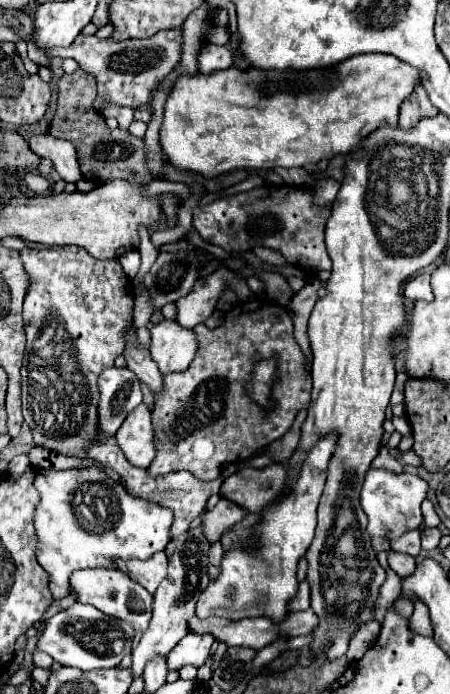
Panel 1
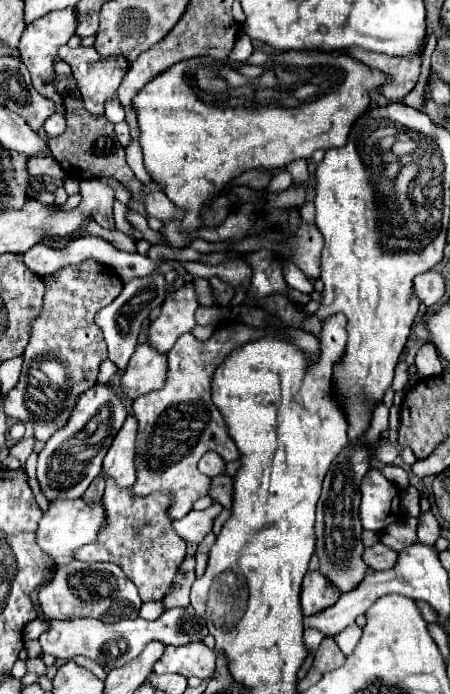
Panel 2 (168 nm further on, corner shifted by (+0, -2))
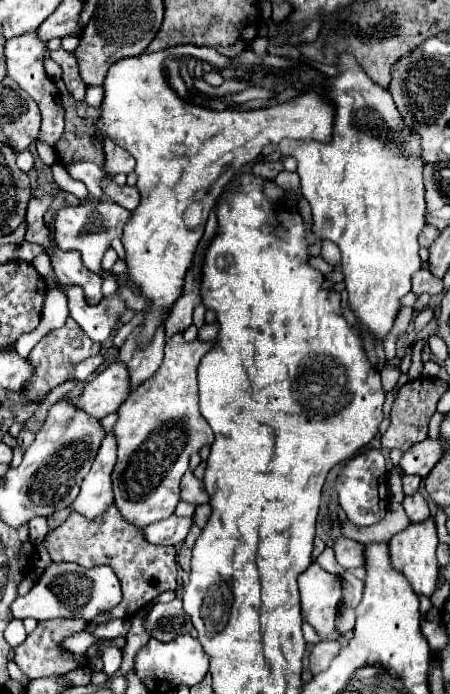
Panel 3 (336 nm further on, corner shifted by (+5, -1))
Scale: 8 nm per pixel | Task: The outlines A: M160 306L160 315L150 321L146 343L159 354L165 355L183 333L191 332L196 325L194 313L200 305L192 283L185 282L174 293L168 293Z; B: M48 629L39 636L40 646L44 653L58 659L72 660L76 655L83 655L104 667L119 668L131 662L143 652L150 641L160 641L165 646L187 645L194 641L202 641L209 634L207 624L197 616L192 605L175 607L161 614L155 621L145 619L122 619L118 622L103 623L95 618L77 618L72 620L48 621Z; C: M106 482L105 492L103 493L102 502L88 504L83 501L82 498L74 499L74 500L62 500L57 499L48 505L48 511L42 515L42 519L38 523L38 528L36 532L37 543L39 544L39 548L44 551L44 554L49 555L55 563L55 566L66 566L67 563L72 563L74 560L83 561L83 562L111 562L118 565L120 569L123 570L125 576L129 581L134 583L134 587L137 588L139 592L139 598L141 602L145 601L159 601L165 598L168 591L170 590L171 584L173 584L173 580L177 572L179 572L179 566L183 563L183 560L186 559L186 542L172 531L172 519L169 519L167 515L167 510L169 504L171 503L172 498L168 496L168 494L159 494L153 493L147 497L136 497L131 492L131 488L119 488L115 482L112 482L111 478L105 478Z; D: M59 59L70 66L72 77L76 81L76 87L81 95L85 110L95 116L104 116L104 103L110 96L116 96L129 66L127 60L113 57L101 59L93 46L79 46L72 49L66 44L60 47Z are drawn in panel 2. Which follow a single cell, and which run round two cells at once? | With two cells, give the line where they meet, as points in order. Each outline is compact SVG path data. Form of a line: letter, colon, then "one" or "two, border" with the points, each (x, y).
A: one
B: one
C: two, border (102, 502), (104, 519), (97, 538), (92, 542), (82, 544), (73, 553), (74, 559)
D: one

